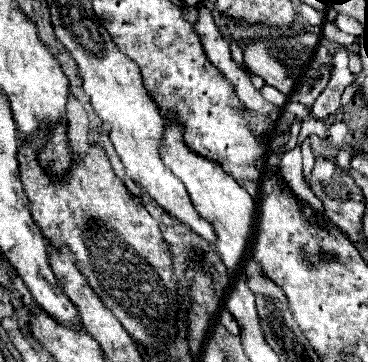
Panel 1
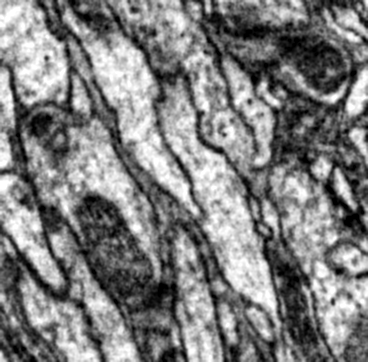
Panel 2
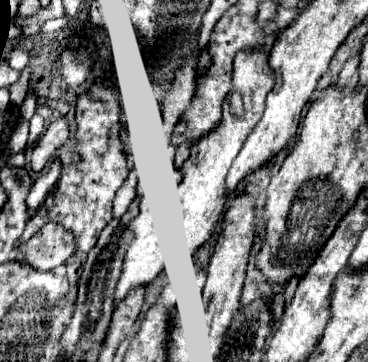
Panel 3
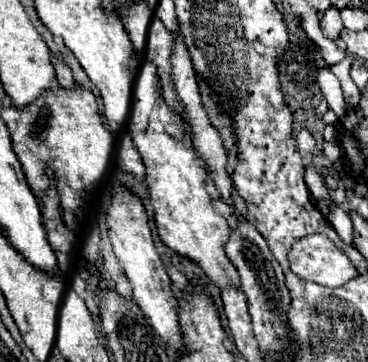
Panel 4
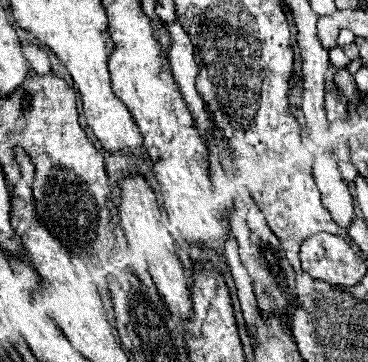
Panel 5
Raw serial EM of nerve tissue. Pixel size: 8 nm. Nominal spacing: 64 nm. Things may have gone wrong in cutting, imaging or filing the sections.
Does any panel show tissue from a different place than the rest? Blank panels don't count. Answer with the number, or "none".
none

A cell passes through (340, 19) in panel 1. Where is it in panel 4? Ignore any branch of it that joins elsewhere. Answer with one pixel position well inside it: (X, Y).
(355, 20)

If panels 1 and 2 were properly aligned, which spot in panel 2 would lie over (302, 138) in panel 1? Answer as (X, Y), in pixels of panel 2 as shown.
(332, 139)

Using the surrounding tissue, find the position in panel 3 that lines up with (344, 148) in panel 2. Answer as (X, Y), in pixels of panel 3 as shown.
(49, 135)

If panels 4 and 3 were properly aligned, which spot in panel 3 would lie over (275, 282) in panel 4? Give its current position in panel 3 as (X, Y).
(95, 268)

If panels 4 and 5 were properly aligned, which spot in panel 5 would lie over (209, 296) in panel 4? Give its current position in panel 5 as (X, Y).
(227, 296)

